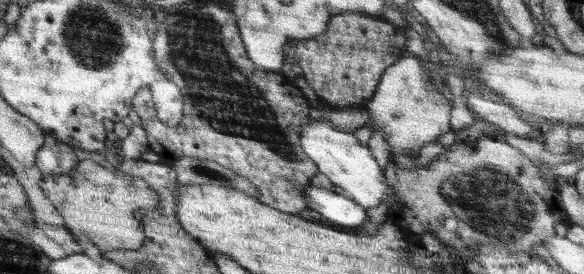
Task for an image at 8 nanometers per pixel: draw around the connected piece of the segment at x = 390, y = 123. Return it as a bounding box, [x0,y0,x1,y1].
[368,54,451,162]

